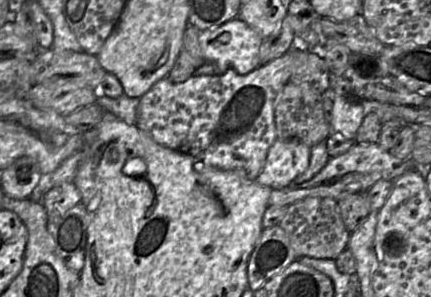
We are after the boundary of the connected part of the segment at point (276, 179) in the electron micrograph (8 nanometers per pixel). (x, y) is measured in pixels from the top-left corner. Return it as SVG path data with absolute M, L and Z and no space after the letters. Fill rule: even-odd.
M277 139L270 147L256 183L280 190L290 186L309 166L311 147L297 139Z

